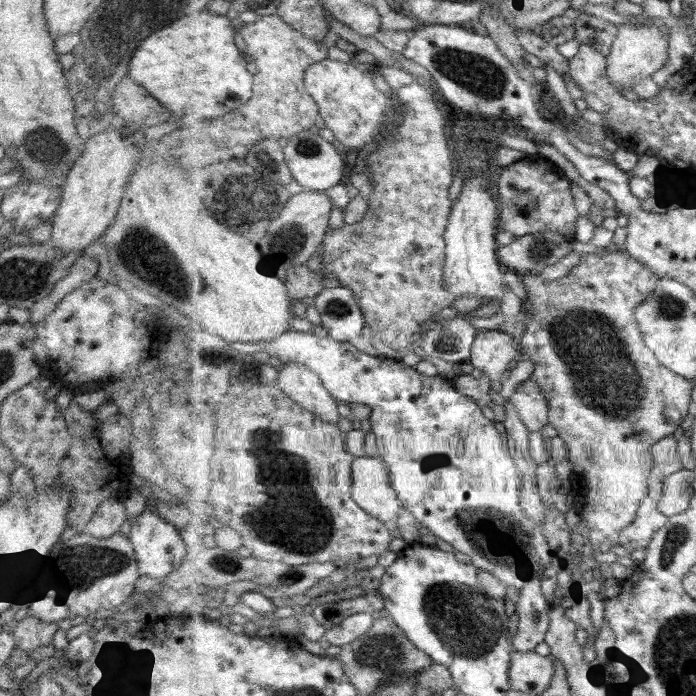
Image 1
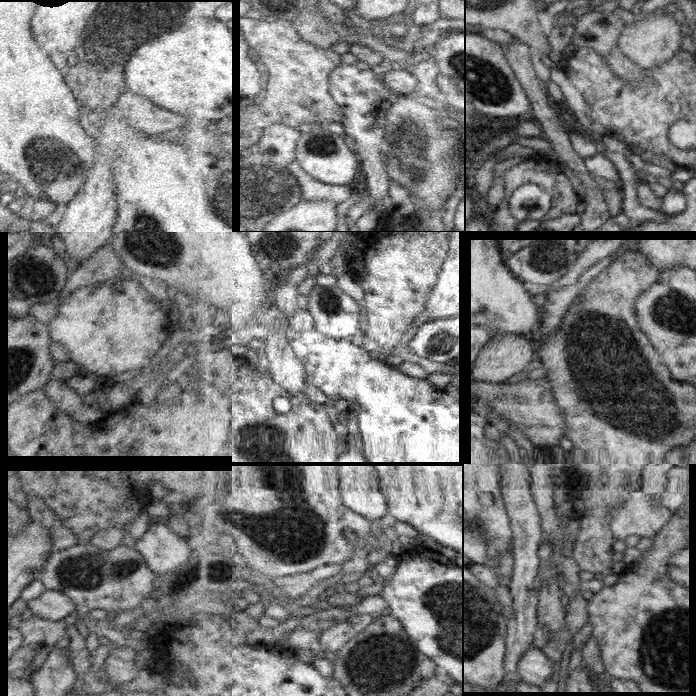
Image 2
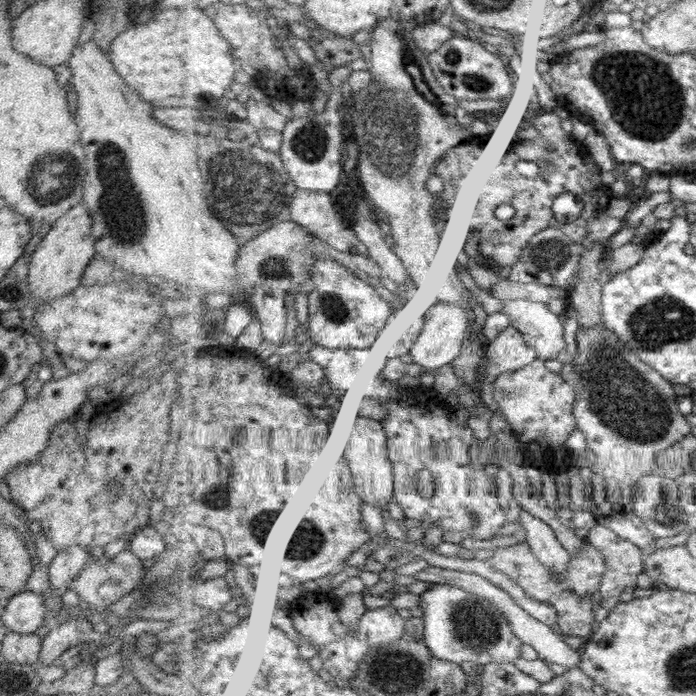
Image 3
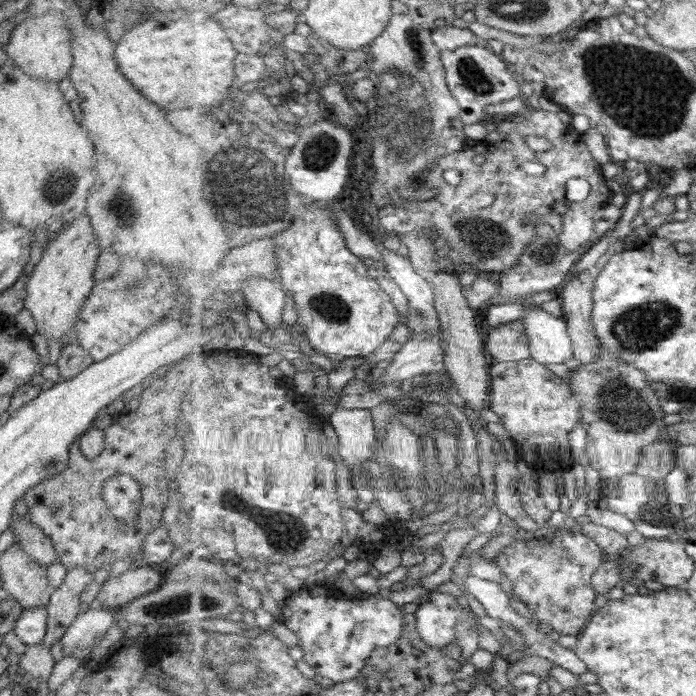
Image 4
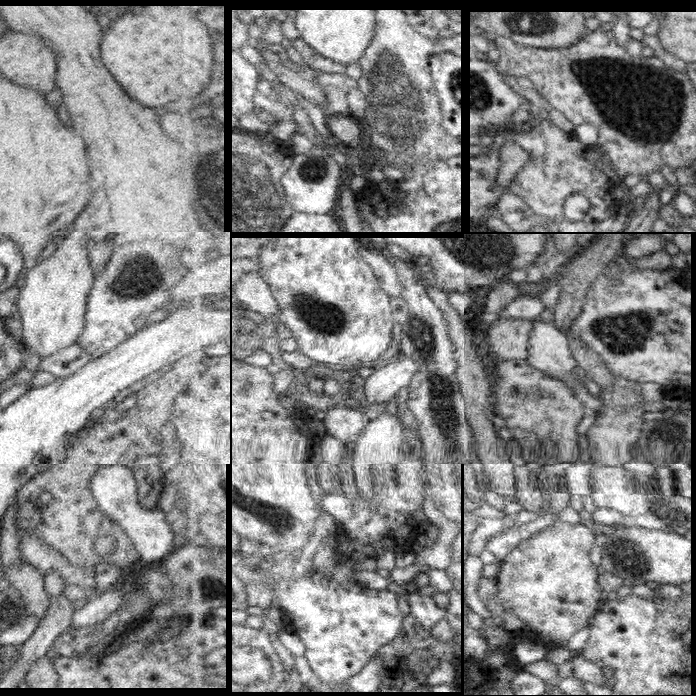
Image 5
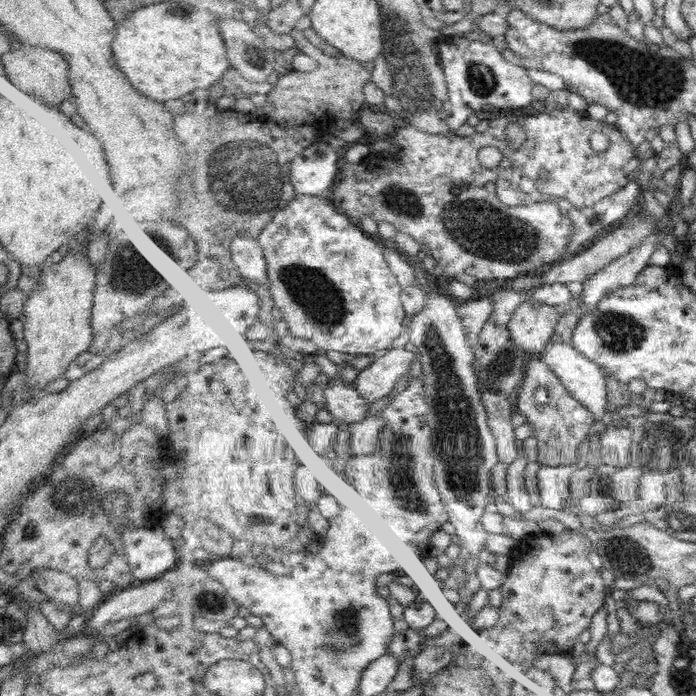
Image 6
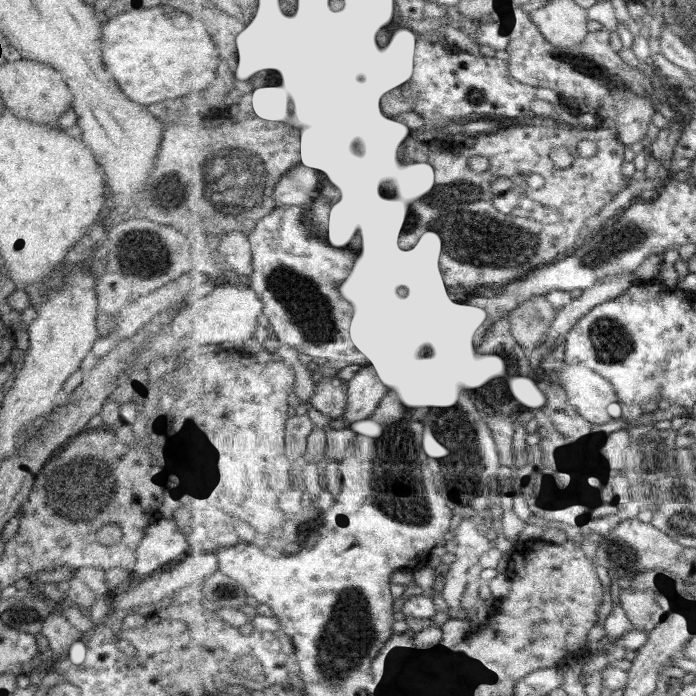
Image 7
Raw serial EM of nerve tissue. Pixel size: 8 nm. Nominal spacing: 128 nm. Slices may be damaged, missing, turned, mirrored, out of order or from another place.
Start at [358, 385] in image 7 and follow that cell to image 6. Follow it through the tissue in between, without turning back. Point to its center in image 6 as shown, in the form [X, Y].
[381, 378]

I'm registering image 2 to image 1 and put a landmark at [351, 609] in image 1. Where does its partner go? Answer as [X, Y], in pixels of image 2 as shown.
[350, 614]

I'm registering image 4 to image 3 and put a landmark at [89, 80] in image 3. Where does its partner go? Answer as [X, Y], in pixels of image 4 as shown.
[95, 82]

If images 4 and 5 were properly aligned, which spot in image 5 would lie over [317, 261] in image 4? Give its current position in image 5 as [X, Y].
[321, 271]

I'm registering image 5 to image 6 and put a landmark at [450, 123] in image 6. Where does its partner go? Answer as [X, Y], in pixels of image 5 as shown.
[436, 140]

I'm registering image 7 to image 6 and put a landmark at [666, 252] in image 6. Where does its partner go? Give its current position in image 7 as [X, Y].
[662, 256]

